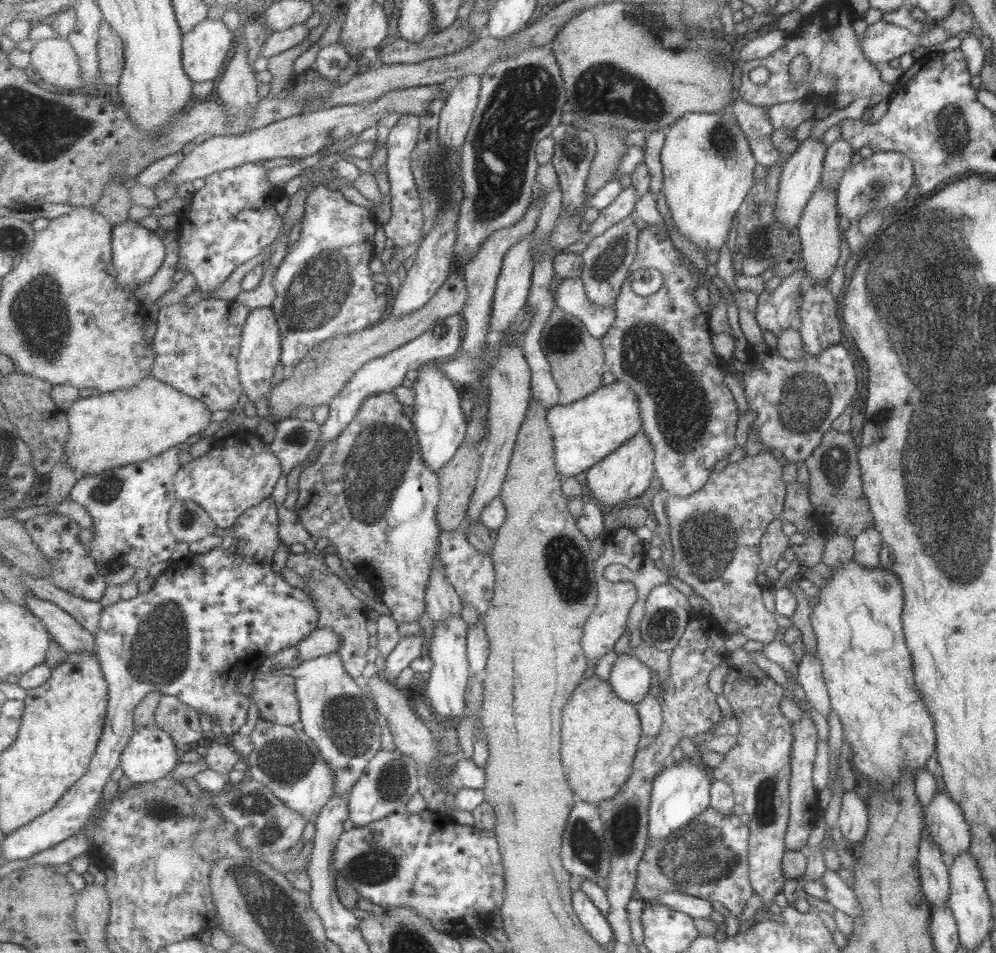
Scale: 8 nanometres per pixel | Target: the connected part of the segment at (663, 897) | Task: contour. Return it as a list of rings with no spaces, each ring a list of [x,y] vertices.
[[[676,890],[660,893],[660,897],[653,902],[669,906],[672,910],[688,914],[688,916],[691,916],[693,919],[708,919],[714,910],[711,901]]]

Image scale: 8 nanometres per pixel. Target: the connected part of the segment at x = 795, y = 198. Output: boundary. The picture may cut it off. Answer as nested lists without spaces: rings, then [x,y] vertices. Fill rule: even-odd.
[[[808,137],[796,150],[796,153],[790,156],[786,164],[782,166],[776,210],[774,210],[774,217],[776,217],[776,221],[780,221],[782,229],[792,229],[799,225],[804,207],[820,183],[826,152],[827,148],[824,145],[822,137]]]

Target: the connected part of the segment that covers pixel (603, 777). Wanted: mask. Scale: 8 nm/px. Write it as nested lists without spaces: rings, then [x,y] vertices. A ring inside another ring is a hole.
[[[593,675],[580,685],[570,706],[566,706],[566,734],[562,746],[565,770],[579,800],[598,804],[617,796],[633,774],[643,732],[637,705],[618,697],[609,681]]]

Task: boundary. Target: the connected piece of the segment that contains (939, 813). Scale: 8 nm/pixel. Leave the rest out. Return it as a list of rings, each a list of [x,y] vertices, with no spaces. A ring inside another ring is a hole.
[[[946,790],[936,793],[926,806],[925,823],[929,838],[940,845],[942,853],[954,858],[969,850],[970,825],[964,819],[962,807],[954,802]]]

